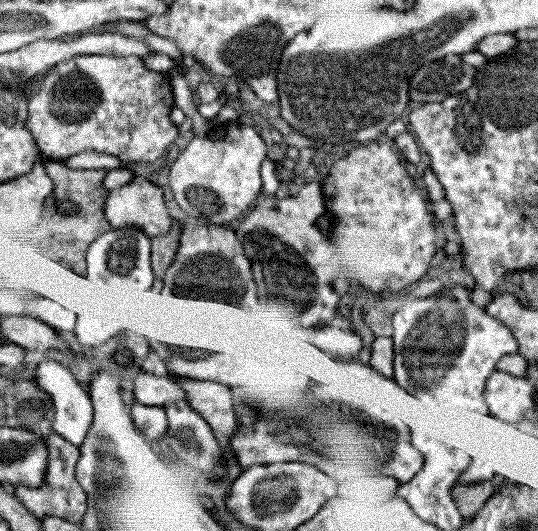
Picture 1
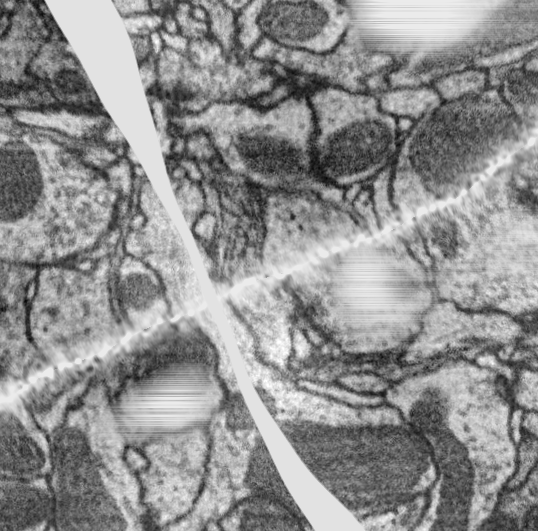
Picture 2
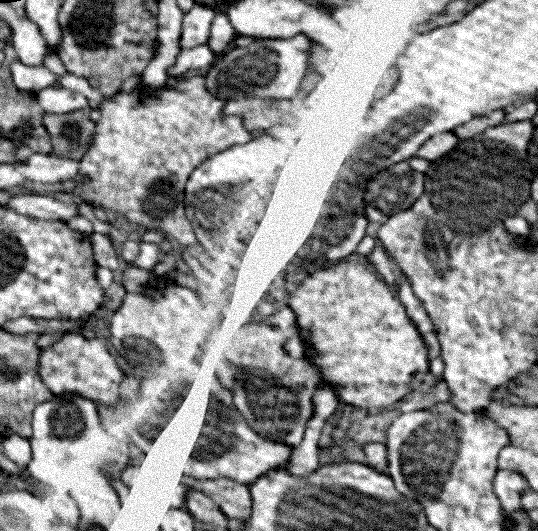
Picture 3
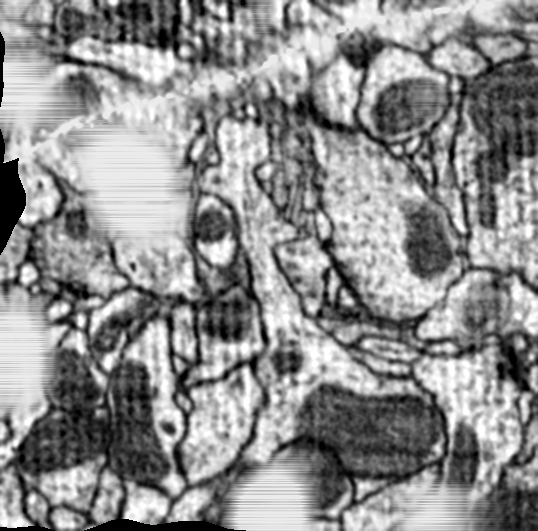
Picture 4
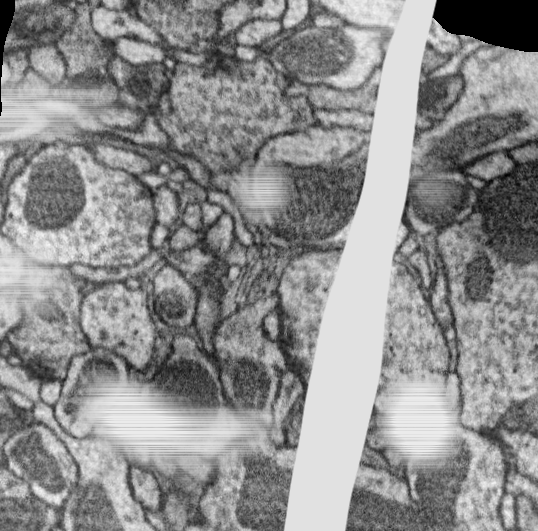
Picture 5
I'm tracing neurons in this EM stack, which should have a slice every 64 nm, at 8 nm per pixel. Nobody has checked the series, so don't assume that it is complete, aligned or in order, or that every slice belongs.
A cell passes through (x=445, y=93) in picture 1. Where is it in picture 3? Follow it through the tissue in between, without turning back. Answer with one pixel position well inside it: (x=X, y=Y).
(x=395, y=189)

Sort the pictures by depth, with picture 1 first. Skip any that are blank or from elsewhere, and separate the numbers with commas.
1, 3, 5, 2, 4

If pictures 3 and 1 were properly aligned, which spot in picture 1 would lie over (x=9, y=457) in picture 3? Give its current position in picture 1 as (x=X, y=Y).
(x=46, y=318)

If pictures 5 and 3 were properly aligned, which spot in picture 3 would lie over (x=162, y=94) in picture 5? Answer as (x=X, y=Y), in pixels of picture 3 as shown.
(x=91, y=139)

